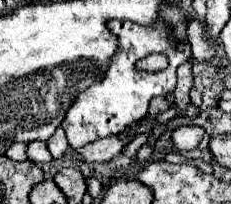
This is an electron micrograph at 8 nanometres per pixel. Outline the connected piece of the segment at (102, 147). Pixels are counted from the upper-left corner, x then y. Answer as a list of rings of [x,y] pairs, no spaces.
[[[131,135],[131,137],[107,137],[107,139],[97,139],[95,143],[89,143],[89,145],[81,147],[77,153],[79,153],[79,157],[81,157],[83,161],[87,161],[87,163],[103,163],[103,161],[111,161],[113,157],[117,157],[117,155],[121,153],[123,145],[127,145],[133,137],[135,137],[135,135]]]

